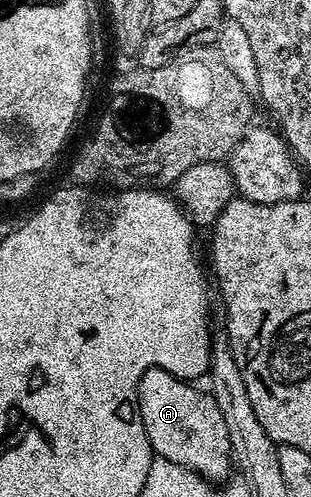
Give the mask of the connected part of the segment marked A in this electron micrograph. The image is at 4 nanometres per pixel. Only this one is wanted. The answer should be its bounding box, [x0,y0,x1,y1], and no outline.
[140,367,234,481]

